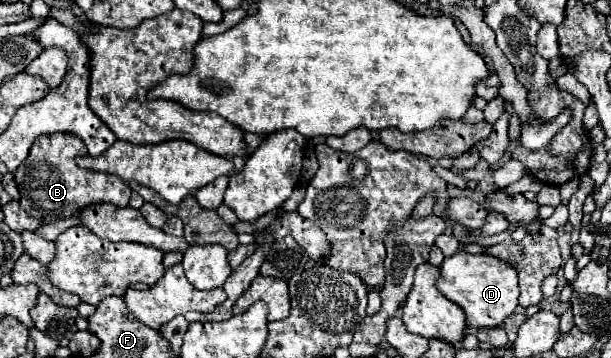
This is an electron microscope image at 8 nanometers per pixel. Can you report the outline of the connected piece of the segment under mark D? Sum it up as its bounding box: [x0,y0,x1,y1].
[435,252,519,328]

